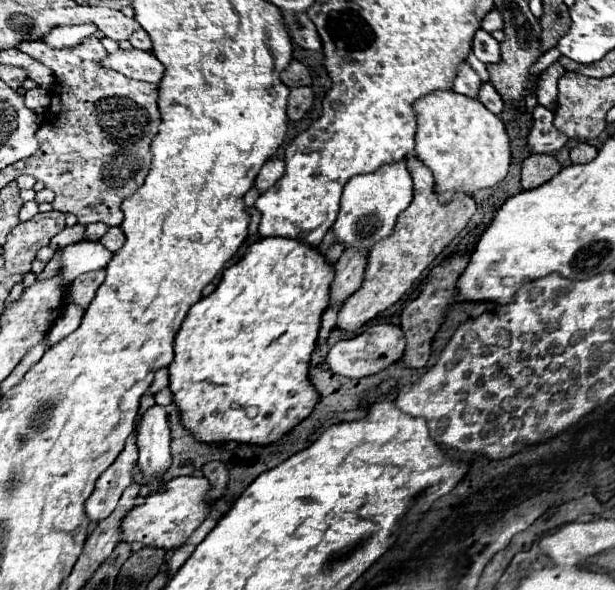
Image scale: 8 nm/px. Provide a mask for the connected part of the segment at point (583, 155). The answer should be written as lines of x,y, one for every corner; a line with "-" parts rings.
578,142
572,150
570,150
570,160
574,162
574,164
586,164
586,162
590,162
590,160
594,160
596,158
596,148
594,146
590,146
590,144
586,144
586,142

